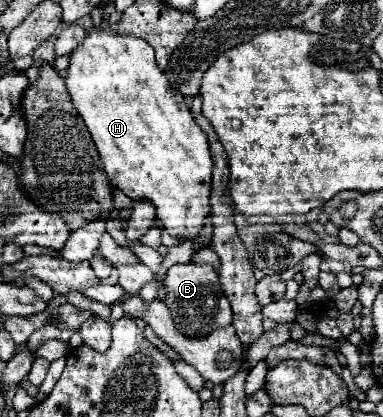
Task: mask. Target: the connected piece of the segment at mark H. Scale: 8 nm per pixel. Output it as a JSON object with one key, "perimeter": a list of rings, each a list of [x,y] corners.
{"perimeter":[[[94,28],[72,52],[66,86],[74,108],[90,130],[110,184],[120,188],[134,202],[150,202],[156,208],[160,226],[166,228],[172,238],[194,240],[210,216],[212,158],[206,134],[194,122],[180,92],[172,90],[168,78],[158,68],[152,46],[134,36],[120,36],[112,30]]]}

